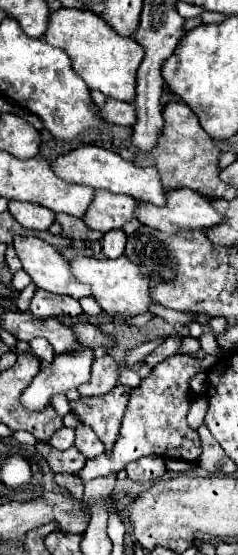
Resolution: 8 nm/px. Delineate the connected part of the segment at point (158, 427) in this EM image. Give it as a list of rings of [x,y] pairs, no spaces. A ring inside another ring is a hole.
[[[174,354],[168,360],[154,366],[150,376],[142,380],[138,388],[130,394],[130,404],[124,414],[120,436],[110,454],[100,454],[90,458],[80,470],[80,478],[92,480],[112,472],[120,472],[130,460],[138,460],[148,454],[158,454],[164,458],[176,458],[186,462],[198,462],[202,454],[202,444],[198,432],[186,424],[186,414],[190,410],[190,380],[210,366],[210,362],[196,360],[186,354]]]

